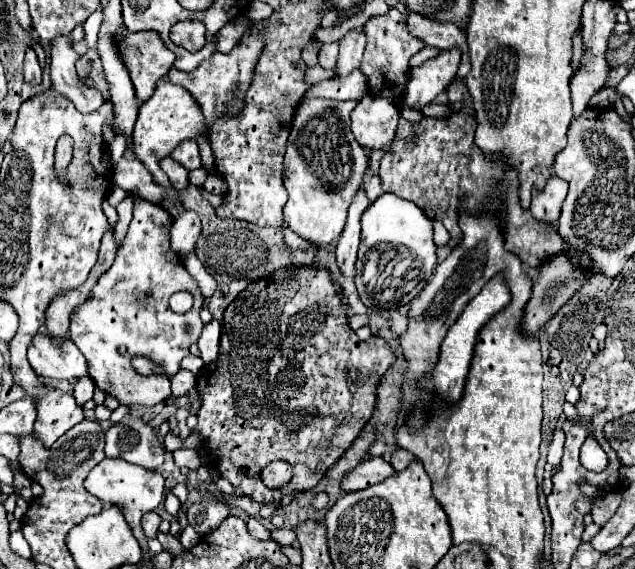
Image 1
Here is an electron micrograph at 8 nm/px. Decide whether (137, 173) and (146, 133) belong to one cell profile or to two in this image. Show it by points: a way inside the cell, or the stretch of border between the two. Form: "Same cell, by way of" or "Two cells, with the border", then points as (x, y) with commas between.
Two cells, with the border (130, 147), (135, 158), (141, 161), (152, 174), (154, 183), (165, 189), (165, 197), (161, 200), (160, 204)

